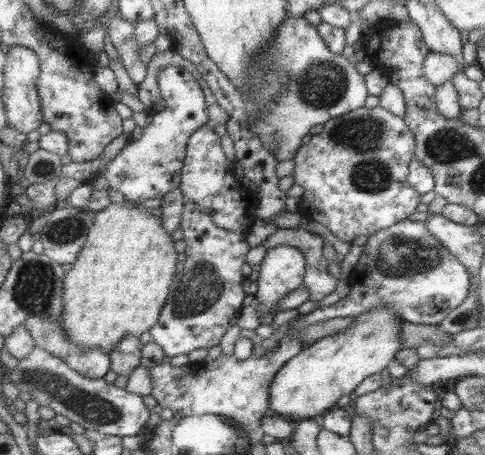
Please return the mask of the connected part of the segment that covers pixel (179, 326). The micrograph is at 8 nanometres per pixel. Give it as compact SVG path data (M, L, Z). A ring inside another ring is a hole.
M193 201L184 203L179 229L186 244L183 268L174 274L165 304L155 324L148 328L150 340L170 357L188 354L195 348L219 345L221 336L230 326L229 319L242 308L241 300L246 294L241 285L245 278L241 266L250 250L245 233L215 226L209 213L200 211Z

